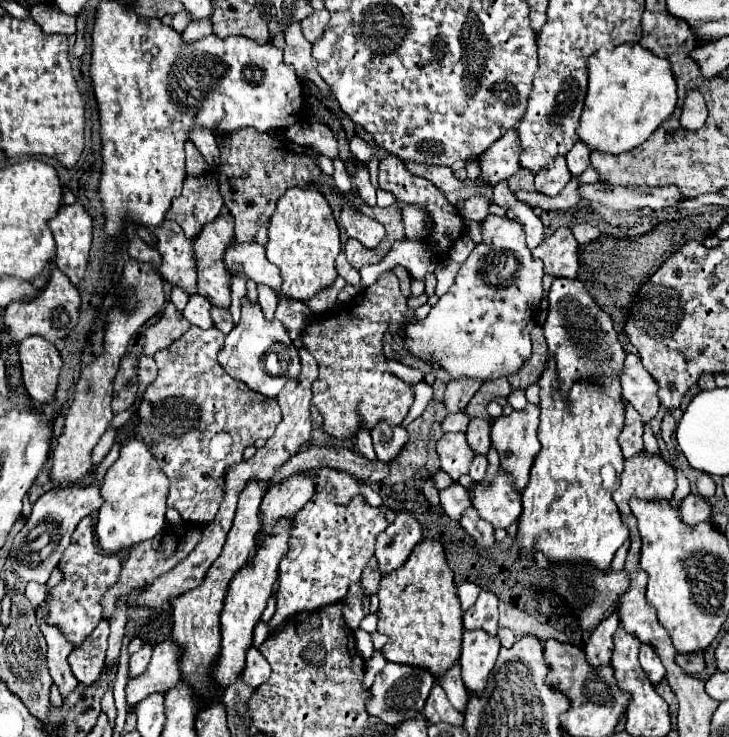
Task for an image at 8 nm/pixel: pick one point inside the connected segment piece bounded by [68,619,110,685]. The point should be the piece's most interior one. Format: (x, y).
(87, 662)

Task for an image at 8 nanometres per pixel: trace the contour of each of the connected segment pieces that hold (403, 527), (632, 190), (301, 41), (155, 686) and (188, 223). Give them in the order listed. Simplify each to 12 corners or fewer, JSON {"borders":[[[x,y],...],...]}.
{"borders":[[[400,513],[376,541],[382,577],[422,541],[420,523]],[[582,185],[580,195],[612,209],[654,211],[684,199],[674,185]],[[300,23],[284,31],[284,61],[300,79],[316,83],[322,93],[330,87],[318,77],[312,43]],[[156,645],[146,673],[126,685],[128,705],[178,685],[182,645]],[[210,173],[186,177],[166,219],[188,239],[220,213]]]}

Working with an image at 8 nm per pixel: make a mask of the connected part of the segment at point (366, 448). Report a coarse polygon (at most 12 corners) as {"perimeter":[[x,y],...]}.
{"perimeter":[[366,429],[358,431],[356,447],[366,459],[376,459],[372,437]]}

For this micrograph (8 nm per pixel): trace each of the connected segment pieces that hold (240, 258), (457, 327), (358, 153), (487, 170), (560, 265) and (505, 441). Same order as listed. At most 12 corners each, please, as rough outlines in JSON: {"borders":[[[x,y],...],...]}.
{"borders":[[[230,241],[224,267],[280,291],[282,277],[256,241]],[[518,223],[484,241],[406,349],[450,381],[510,377],[532,353],[542,263]],[[358,135],[353,143],[354,157],[368,165],[374,157],[370,145]],[[518,133],[478,155],[480,179],[496,185],[518,169]],[[568,227],[546,237],[532,255],[544,273],[574,279],[578,241]],[[540,409],[498,417],[490,433],[500,467],[528,485]]]}

